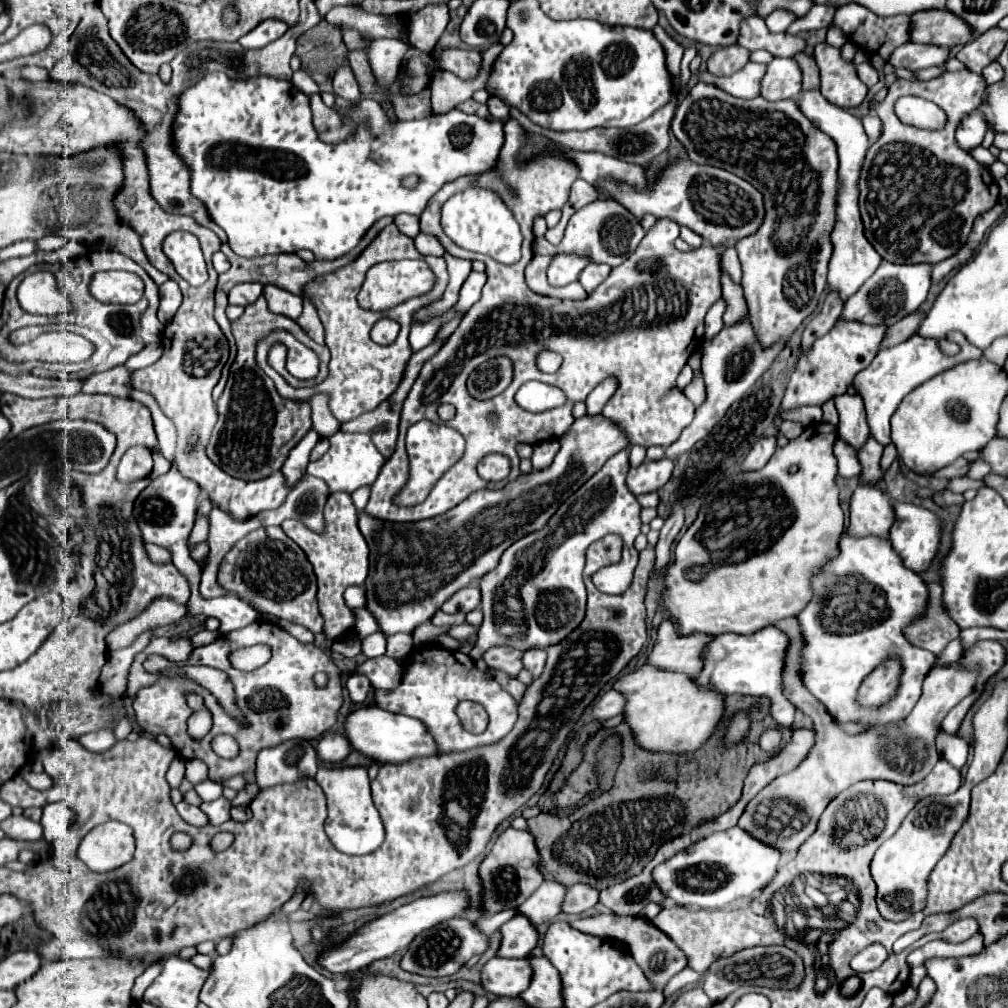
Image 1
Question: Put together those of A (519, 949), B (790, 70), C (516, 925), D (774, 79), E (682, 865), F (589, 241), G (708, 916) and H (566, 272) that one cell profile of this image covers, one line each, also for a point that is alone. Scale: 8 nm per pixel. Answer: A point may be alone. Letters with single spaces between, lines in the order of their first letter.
A C
B D
E
F
G
H

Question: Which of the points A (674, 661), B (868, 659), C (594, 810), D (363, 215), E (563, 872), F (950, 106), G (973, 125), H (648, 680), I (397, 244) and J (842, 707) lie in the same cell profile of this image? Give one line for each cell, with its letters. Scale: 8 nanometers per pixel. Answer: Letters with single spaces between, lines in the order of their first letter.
A
B J
C E
D
F
G
H
I

